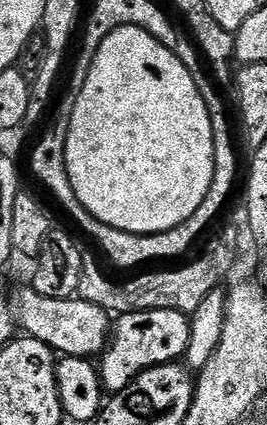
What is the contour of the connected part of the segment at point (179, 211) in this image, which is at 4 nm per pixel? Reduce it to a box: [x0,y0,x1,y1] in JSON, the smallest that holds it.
[67,27,215,233]

